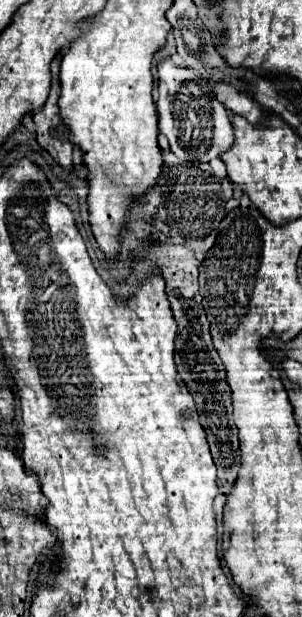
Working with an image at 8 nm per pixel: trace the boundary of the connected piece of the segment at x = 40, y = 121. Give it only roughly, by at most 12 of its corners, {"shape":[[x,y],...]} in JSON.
{"shape":[[59,56],[51,64],[53,84],[33,114],[37,142],[73,172],[73,146],[59,118]]}

